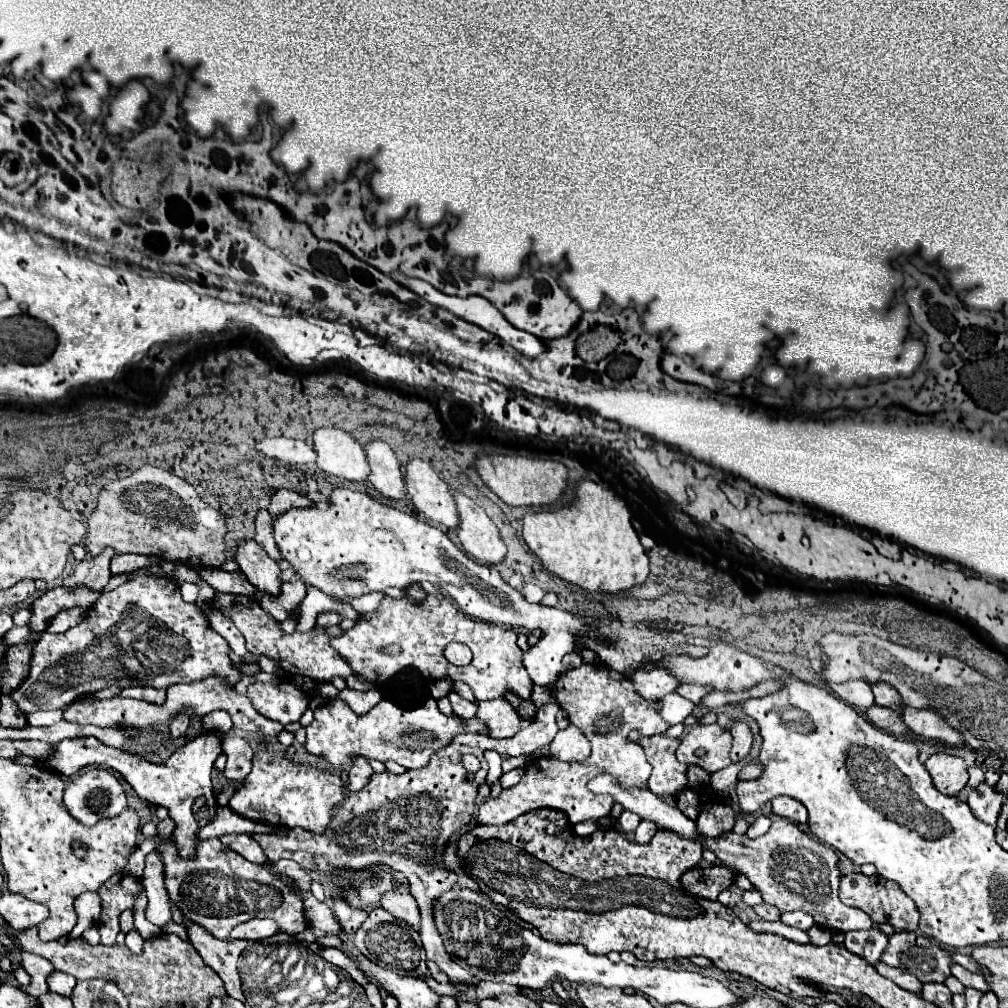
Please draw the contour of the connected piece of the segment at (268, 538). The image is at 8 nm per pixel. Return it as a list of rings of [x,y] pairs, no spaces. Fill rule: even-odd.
[[[258,510],[254,526],[256,526],[256,540],[258,540],[258,544],[264,548],[264,552],[272,560],[280,562],[282,558],[280,558],[280,552],[278,552],[278,548],[274,544],[274,538],[272,538],[272,516],[268,514],[268,510]]]

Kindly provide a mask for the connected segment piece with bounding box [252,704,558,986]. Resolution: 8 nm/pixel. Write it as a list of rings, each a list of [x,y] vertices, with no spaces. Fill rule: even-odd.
[[[548,704],[544,708],[540,708],[536,712],[536,720],[518,730],[512,738],[504,738],[504,740],[496,740],[496,738],[490,738],[490,736],[482,736],[482,734],[460,734],[456,736],[448,746],[442,748],[442,752],[434,754],[430,758],[430,762],[420,768],[420,770],[406,770],[402,774],[392,774],[388,770],[380,772],[380,774],[372,774],[368,778],[368,784],[358,790],[358,792],[348,792],[344,802],[342,804],[336,804],[332,808],[332,820],[326,828],[326,832],[322,834],[316,834],[316,832],[310,832],[310,830],[302,830],[302,828],[292,828],[288,830],[288,834],[252,834],[256,836],[254,840],[262,846],[266,858],[270,862],[278,862],[282,858],[290,858],[290,860],[296,860],[304,870],[306,870],[306,864],[310,864],[310,860],[318,860],[318,868],[330,868],[332,866],[342,866],[342,868],[366,868],[374,862],[378,864],[384,864],[384,866],[390,866],[398,872],[402,872],[408,882],[410,882],[410,894],[416,898],[418,902],[418,908],[422,912],[422,932],[420,932],[420,938],[422,938],[422,944],[426,948],[426,956],[438,964],[438,968],[442,972],[448,974],[450,982],[460,986],[460,984],[474,984],[476,978],[466,972],[464,968],[460,968],[450,956],[448,952],[444,950],[444,944],[442,944],[442,938],[432,922],[432,912],[430,912],[430,906],[432,902],[444,892],[444,890],[450,890],[454,884],[456,884],[456,874],[448,872],[444,868],[444,862],[442,862],[442,852],[444,852],[444,846],[446,846],[446,840],[452,836],[452,832],[460,830],[462,826],[466,826],[472,818],[472,812],[474,812],[474,800],[476,800],[476,788],[486,782],[486,774],[488,774],[488,764],[482,756],[484,750],[496,750],[500,754],[510,754],[510,756],[520,756],[520,754],[532,754],[536,752],[538,748],[550,744],[558,732],[558,726],[556,726],[556,712],[558,712],[558,704]],[[462,754],[474,754],[480,762],[482,762],[482,768],[478,774],[468,774],[460,762]]]

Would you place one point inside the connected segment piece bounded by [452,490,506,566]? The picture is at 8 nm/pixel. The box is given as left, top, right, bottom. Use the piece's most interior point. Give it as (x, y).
(479, 536)

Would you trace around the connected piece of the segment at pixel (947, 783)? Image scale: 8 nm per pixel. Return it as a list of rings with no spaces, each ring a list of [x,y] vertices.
[[[944,752],[932,754],[926,760],[926,770],[930,772],[934,786],[942,794],[956,796],[968,782],[968,770],[960,756],[952,756],[952,754],[944,754]]]

